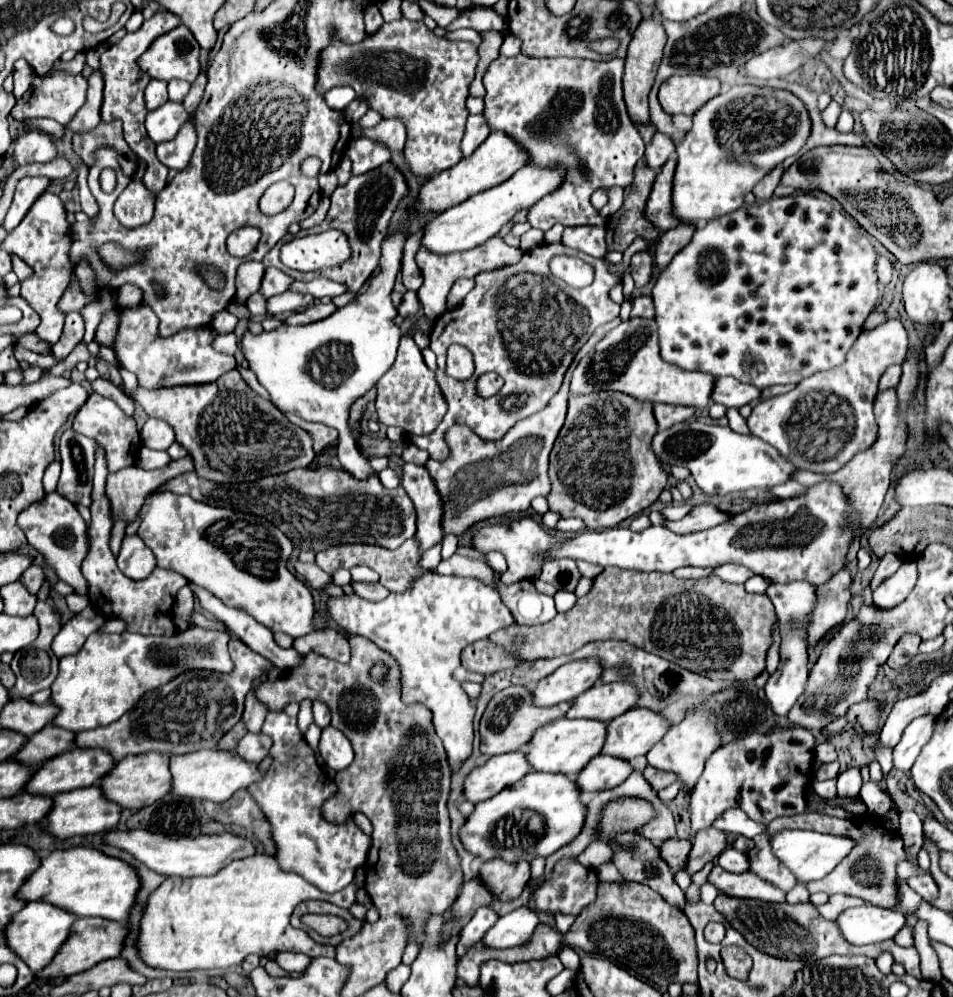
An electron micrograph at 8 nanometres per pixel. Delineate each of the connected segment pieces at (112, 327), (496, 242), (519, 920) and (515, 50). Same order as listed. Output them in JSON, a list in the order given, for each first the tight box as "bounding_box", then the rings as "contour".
[{"bounding_box":[94,307,118,347],"contour":[[[114,307],[108,310],[102,317],[102,321],[98,325],[94,336],[94,340],[99,344],[99,346],[111,347],[118,330],[118,313],[118,309]]]},{"bounding_box":[416,236,522,320],"contour":[[[492,236],[492,240],[486,240],[486,244],[480,244],[480,248],[472,248],[468,252],[454,252],[448,256],[436,256],[434,252],[424,252],[424,248],[420,248],[416,254],[416,264],[422,270],[424,284],[418,290],[418,300],[424,308],[424,314],[430,320],[436,320],[446,312],[446,296],[448,296],[454,280],[474,278],[480,272],[496,270],[496,268],[506,266],[506,264],[516,264],[520,258],[522,258],[522,250],[504,244],[504,240],[500,236]]]},{"bounding_box":[482,906,540,948],"contour":[[[522,906],[518,910],[512,910],[510,914],[502,916],[482,938],[486,946],[500,946],[500,948],[510,948],[518,946],[524,940],[528,940],[538,926],[540,916],[534,908]]]},{"bounding_box":[500,32,520,56],"contour":[[[508,32],[504,38],[504,44],[500,48],[500,54],[502,56],[518,56],[520,54],[520,38],[512,36],[512,32]]]}]

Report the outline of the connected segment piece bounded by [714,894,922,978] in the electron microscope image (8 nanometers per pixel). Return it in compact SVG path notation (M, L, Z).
M718 894L714 900L714 906L720 914L726 916L726 920L744 934L744 938L758 950L778 956L778 958L788 958L788 960L820 960L832 954L842 954L842 956L858 956L858 954L866 954L870 958L876 958L880 952L888 950L892 952L894 960L900 962L908 974L922 978L920 974L920 956L916 948L902 948L896 946L894 940L886 940L880 944L870 944L870 946L854 946L848 944L844 940L844 936L840 936L840 928L836 922L832 920L824 920L812 904L798 904L792 906L788 902L782 904L770 904L770 902L762 902L762 900L746 900L746 898L732 898L732 896L724 896Z

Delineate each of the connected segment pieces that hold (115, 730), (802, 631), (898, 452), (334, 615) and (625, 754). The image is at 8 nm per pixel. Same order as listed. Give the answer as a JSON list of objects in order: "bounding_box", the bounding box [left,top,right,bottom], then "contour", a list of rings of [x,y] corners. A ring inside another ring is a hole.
[{"bounding_box":[76,638,274,760],"contour":[[[232,638],[230,656],[234,660],[234,672],[206,672],[190,670],[174,678],[160,690],[148,692],[136,708],[132,708],[120,720],[76,734],[76,746],[80,748],[106,748],[114,760],[122,760],[128,754],[144,754],[150,750],[168,754],[188,754],[202,748],[216,748],[220,738],[240,722],[244,712],[244,698],[252,688],[254,678],[268,676],[274,665],[260,654],[252,652],[242,640]]]},{"bounding_box":[764,580,816,716],"contour":[[[796,580],[792,584],[772,584],[768,588],[768,598],[772,600],[778,620],[780,620],[780,664],[774,674],[770,674],[764,690],[772,704],[772,710],[778,716],[786,716],[792,704],[806,688],[808,680],[808,642],[806,642],[806,628],[812,622],[812,608],[816,608],[816,586],[808,584],[806,580]]]},{"bounding_box":[791,390,910,564],"contour":[[[884,390],[884,392],[880,392],[876,396],[874,416],[876,416],[876,424],[878,424],[878,438],[872,444],[872,448],[868,448],[864,452],[858,452],[854,456],[854,460],[850,460],[838,472],[818,474],[796,470],[791,478],[805,486],[811,486],[824,480],[832,480],[832,482],[838,482],[842,486],[842,492],[844,492],[844,496],[848,500],[848,508],[850,508],[850,514],[846,516],[844,526],[852,532],[852,540],[850,540],[850,546],[848,546],[846,562],[844,564],[850,564],[856,558],[856,552],[860,550],[860,538],[862,538],[862,534],[874,524],[876,514],[878,514],[878,510],[880,510],[880,506],[884,502],[884,496],[888,492],[888,486],[890,486],[890,472],[892,472],[894,464],[904,456],[906,442],[908,442],[908,434],[910,434],[908,422],[900,416],[900,410],[898,410],[896,390]]]},{"bounding_box":[326,571,512,772],"contour":[[[428,571],[424,574],[410,592],[404,594],[388,594],[384,600],[370,602],[356,594],[342,594],[342,596],[330,596],[326,600],[326,616],[338,626],[338,630],[346,634],[358,634],[368,640],[372,640],[380,650],[388,652],[400,666],[400,682],[402,682],[402,698],[404,704],[424,704],[432,712],[432,724],[436,734],[440,736],[448,764],[452,772],[458,772],[462,764],[472,754],[472,740],[474,740],[474,728],[472,720],[476,714],[474,704],[470,702],[468,694],[462,690],[460,682],[452,676],[452,672],[460,666],[460,652],[480,640],[488,638],[492,632],[510,626],[512,614],[502,604],[500,596],[484,586],[476,578],[460,578],[460,576],[441,576],[436,572]]]},{"bounding_box":[602,708,672,760],"contour":[[[632,708],[608,726],[608,738],[602,754],[632,760],[644,756],[672,728],[672,722],[650,708]]]}]

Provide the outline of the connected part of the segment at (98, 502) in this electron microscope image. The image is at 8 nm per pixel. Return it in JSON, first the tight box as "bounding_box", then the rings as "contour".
{"bounding_box":[82,446,188,634],"contour":[[[100,446],[96,450],[96,468],[94,468],[94,490],[92,490],[92,526],[90,526],[90,538],[92,546],[88,556],[82,562],[82,574],[90,584],[90,602],[96,604],[108,618],[124,618],[128,622],[128,632],[140,632],[140,634],[176,634],[176,626],[172,624],[172,604],[176,600],[176,592],[188,584],[184,576],[172,570],[154,568],[154,572],[144,580],[130,580],[126,578],[116,564],[116,556],[110,550],[110,532],[112,532],[112,510],[108,504],[108,496],[104,492],[106,488],[106,474],[108,466],[104,460],[104,448]]]}

